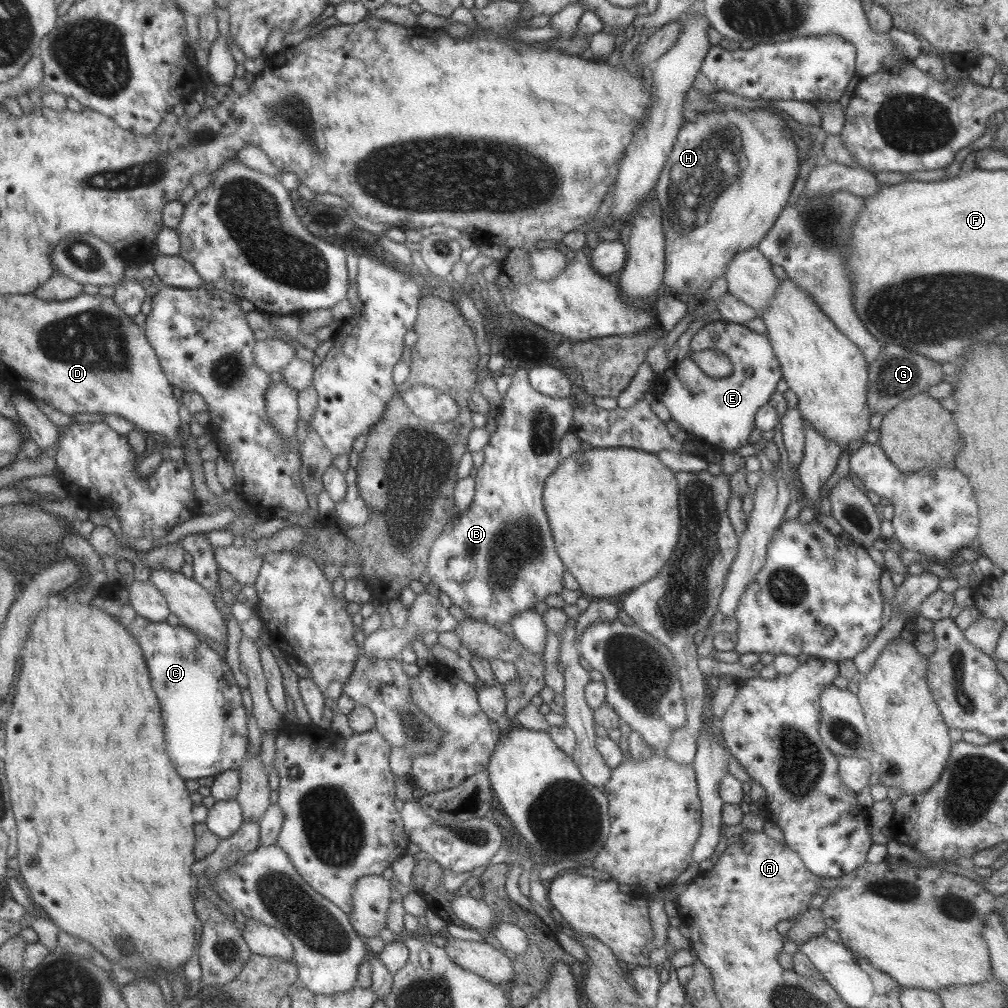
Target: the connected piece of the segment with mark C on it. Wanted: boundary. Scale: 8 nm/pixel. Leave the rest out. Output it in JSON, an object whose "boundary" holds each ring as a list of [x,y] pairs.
{"boundary":[[[121,583],[106,585],[91,598],[91,607],[110,615],[129,632],[141,649],[151,686],[157,694],[159,706],[163,710],[163,730],[165,730],[165,750],[181,778],[197,780],[205,776],[217,776],[226,770],[238,770],[242,765],[248,747],[248,717],[241,704],[241,692],[233,673],[224,659],[209,644],[201,642],[190,630],[181,624],[175,628],[166,622],[152,622],[138,616],[128,601],[126,587]]]}

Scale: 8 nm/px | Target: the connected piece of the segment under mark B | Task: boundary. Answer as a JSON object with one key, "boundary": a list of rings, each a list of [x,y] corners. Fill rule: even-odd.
{"boundary":[[[516,370],[514,373],[511,373],[512,379],[509,385],[509,388],[505,391],[505,394],[502,396],[500,407],[498,408],[496,414],[496,426],[490,429],[490,434],[488,436],[488,441],[482,448],[483,451],[483,463],[475,472],[474,477],[474,495],[469,508],[458,515],[457,524],[452,523],[451,521],[447,523],[441,534],[435,539],[433,545],[429,548],[429,553],[427,553],[428,560],[426,565],[425,573],[428,575],[430,583],[434,585],[439,592],[445,593],[449,597],[450,602],[461,608],[463,613],[469,617],[469,619],[482,621],[484,624],[495,627],[495,624],[499,623],[509,623],[511,617],[525,611],[530,610],[535,607],[535,602],[545,601],[549,595],[559,595],[561,589],[564,588],[562,583],[563,573],[566,571],[555,548],[553,548],[553,540],[551,540],[550,526],[548,523],[548,518],[546,517],[544,506],[542,503],[542,490],[544,485],[544,480],[557,468],[557,465],[561,462],[563,456],[560,450],[560,441],[563,439],[563,436],[569,432],[570,428],[574,424],[573,422],[573,413],[576,408],[575,404],[571,402],[569,397],[559,398],[559,397],[550,397],[540,392],[537,392],[535,389],[531,388],[529,384],[527,370]],[[449,558],[467,558],[473,562],[473,574],[470,576],[469,580],[458,584],[453,582],[451,577],[447,575],[447,560]]]}

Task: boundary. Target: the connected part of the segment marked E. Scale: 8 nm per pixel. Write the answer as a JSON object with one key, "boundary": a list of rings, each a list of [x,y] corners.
{"boundary":[[[729,321],[698,323],[688,348],[690,352],[720,350],[731,361],[732,371],[723,378],[711,378],[697,368],[686,356],[676,363],[675,374],[661,374],[655,382],[654,397],[661,401],[670,414],[670,419],[683,428],[690,437],[708,442],[712,447],[733,451],[747,443],[754,425],[754,414],[767,403],[775,392],[775,384],[782,372],[775,358],[767,335],[758,334],[742,324]]]}

